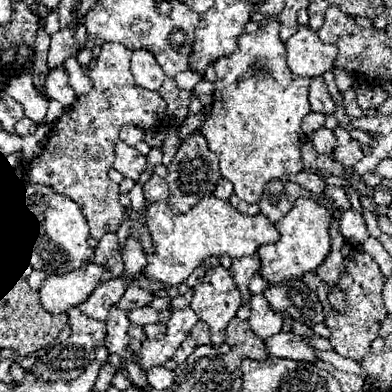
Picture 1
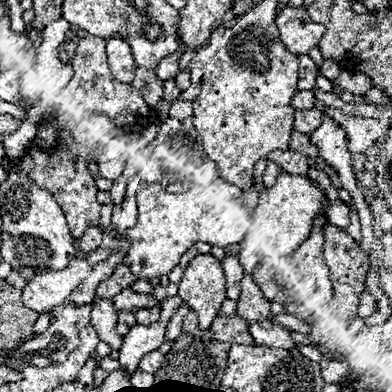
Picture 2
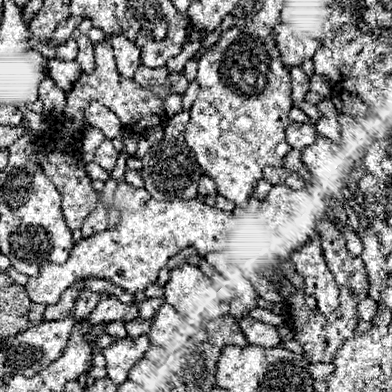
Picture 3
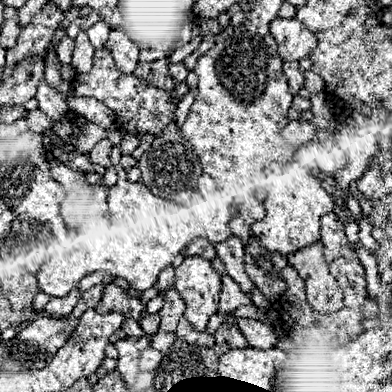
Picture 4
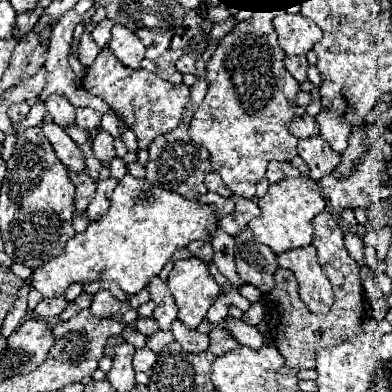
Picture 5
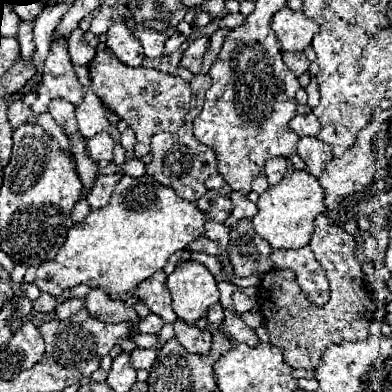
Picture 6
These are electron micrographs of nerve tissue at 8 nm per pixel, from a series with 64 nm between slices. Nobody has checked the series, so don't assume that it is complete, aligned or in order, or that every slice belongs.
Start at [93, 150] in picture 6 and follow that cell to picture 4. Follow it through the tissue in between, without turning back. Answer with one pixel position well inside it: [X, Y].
[99, 155]

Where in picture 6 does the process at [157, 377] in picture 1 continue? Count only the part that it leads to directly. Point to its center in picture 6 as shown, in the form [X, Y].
[142, 360]

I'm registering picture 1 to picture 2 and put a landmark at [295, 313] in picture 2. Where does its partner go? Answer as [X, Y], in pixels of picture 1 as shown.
[305, 325]

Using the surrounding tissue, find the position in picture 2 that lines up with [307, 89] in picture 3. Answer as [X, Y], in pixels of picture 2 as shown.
[313, 72]

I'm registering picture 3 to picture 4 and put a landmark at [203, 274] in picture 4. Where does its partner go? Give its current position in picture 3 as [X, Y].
[194, 281]

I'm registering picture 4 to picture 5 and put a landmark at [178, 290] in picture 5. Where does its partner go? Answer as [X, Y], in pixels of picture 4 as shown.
[184, 288]

